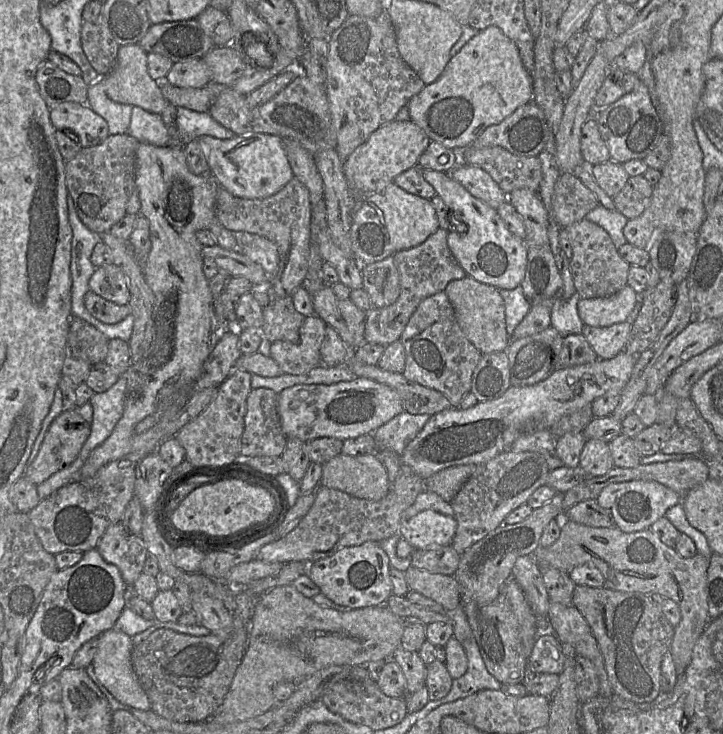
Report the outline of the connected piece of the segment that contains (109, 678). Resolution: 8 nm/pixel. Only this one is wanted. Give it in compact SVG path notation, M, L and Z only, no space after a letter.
M113 627L99 636L99 646L92 666L99 681L120 703L147 711L150 710L151 703L132 666L133 647L131 636Z

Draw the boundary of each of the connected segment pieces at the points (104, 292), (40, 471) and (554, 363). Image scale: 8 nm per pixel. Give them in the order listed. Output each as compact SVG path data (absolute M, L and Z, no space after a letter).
M114 264L103 265L96 269L88 282L89 289L103 299L117 305L127 305L130 294L125 275Z
M75 409L62 411L51 423L36 458L26 467L24 476L38 486L53 474L68 466L77 458L90 432L91 423L86 422Z
M552 326L530 336L511 340L506 352L512 386L531 386L558 368L564 337Z

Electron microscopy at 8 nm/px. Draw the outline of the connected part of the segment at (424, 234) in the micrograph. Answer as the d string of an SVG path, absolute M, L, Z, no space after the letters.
M390 183L383 190L358 200L358 208L353 213L350 229L353 255L361 266L378 262L393 256L398 251L420 245L438 228L436 211L430 200L413 195L396 184Z

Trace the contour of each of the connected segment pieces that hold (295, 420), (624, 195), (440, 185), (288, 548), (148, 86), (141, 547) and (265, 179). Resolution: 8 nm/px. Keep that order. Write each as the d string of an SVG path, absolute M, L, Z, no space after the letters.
M357 377L336 384L297 384L278 394L278 413L287 438L309 442L316 438L341 440L373 434L380 426L404 410L398 393L388 385Z
M643 175L631 176L624 188L613 197L616 210L628 220L640 216L650 203L653 187Z
M423 170L423 176L454 217L467 226L466 232L448 231L447 236L448 248L466 274L497 289L513 290L521 285L527 266L526 242L506 228L496 209L472 196L449 173Z
M403 463L391 489L378 501L357 498L320 483L313 505L296 528L285 537L264 545L256 560L282 564L292 561L312 563L345 547L361 545L367 541L385 540L399 533L402 513L415 502L424 489L425 480Z
M138 44L120 46L114 69L103 78L104 91L114 102L138 106L147 112L160 115L170 104L162 95L160 82L153 80L147 70L148 53Z
M122 522L106 529L97 550L105 561L117 566L128 591L143 572L149 554L142 536L129 533Z
M246 133L231 139L202 136L198 141L207 151L209 173L219 186L232 195L260 199L280 191L294 176L284 148L283 138L264 133Z

